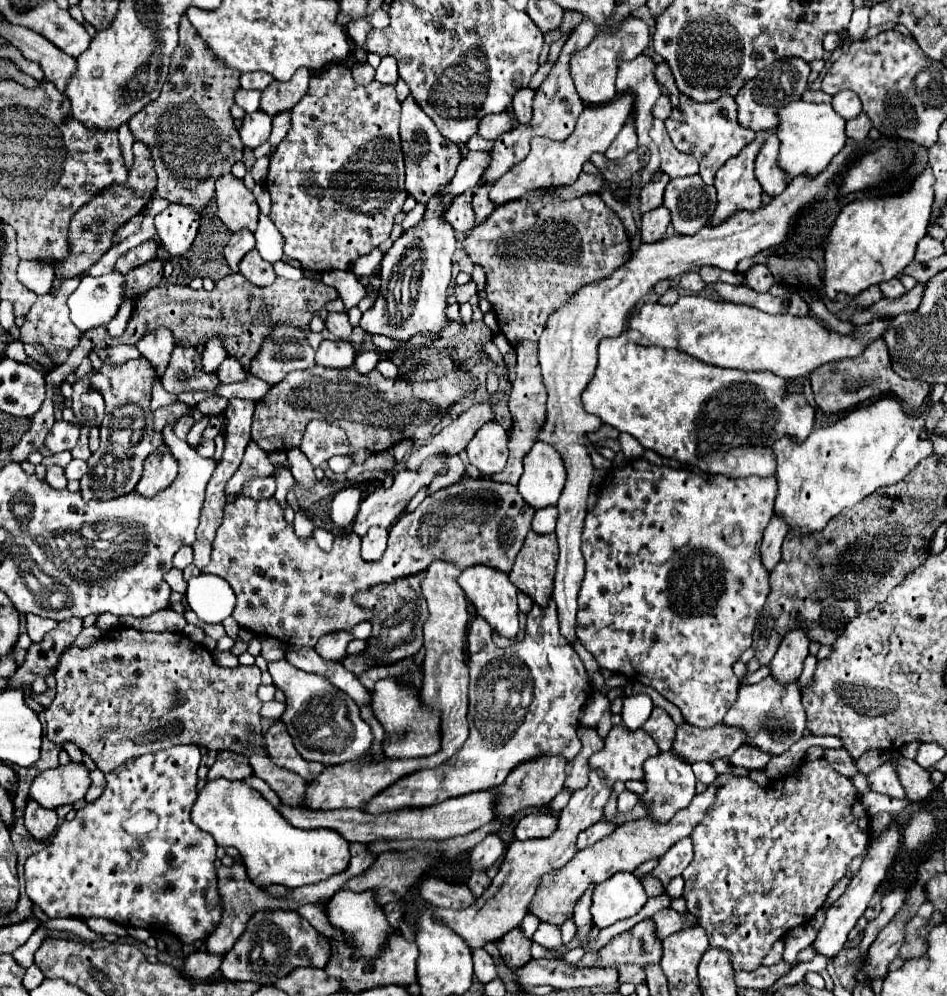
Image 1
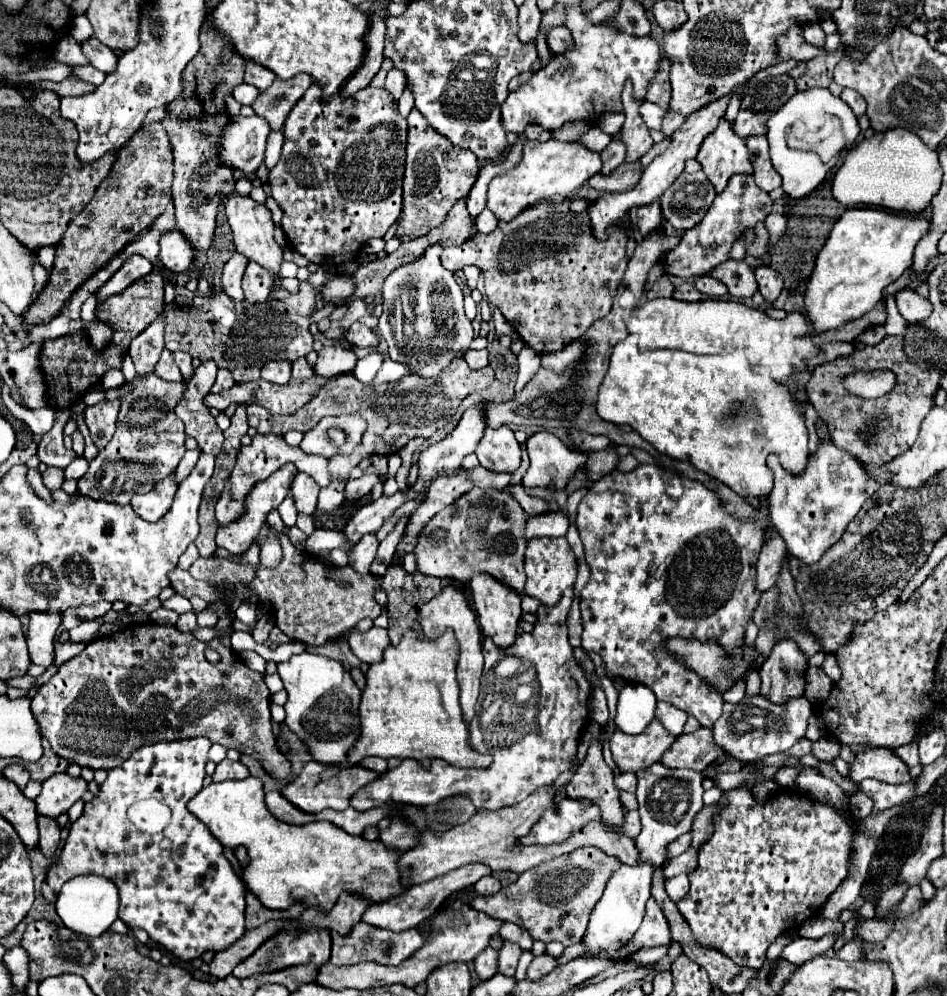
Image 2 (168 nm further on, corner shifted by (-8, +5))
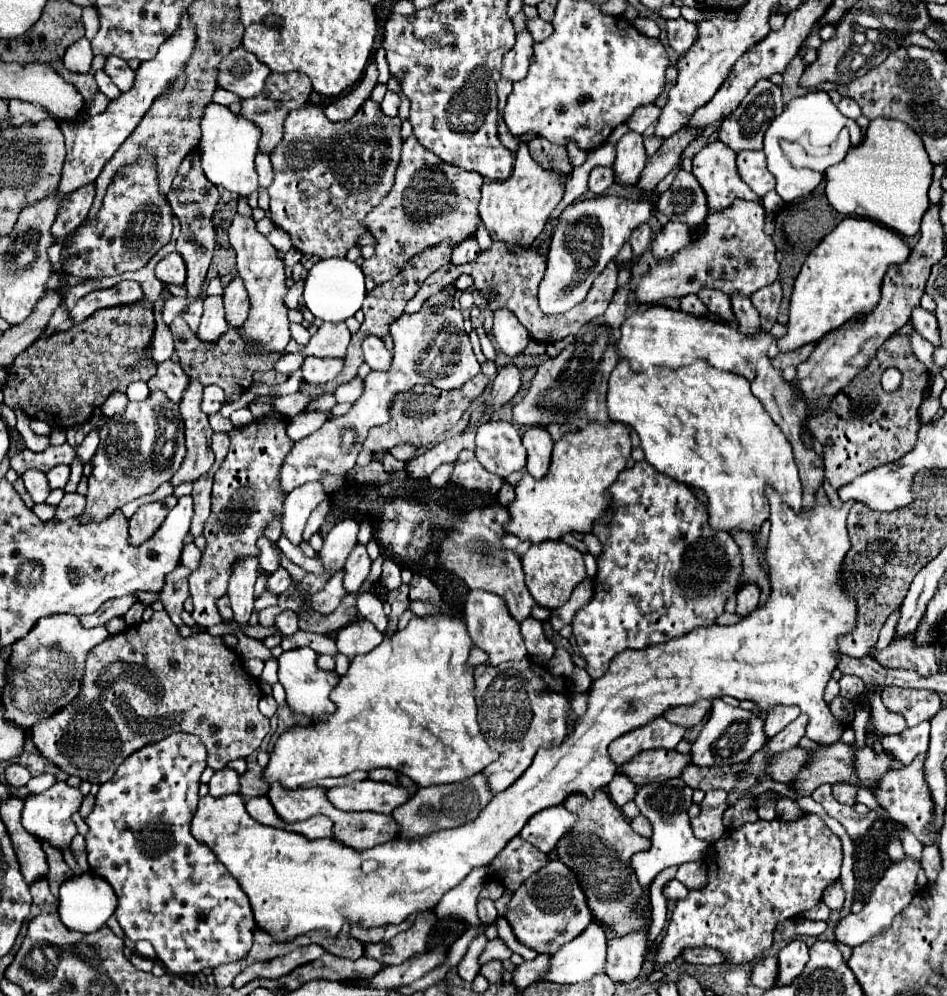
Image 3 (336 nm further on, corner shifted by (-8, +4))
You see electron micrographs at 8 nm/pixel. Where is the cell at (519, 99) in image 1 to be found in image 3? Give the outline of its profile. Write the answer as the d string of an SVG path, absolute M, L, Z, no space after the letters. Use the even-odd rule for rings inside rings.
M539 136L531 138L531 140L529 140L529 152L531 152L531 156L533 156L539 164L543 164L543 166L547 166L547 168L555 168L555 170L559 170L559 172L565 172L567 176L569 176L571 170L573 170L571 162L569 162L569 158L567 158L567 150L565 150L563 146L551 144L551 142L545 140L545 138L539 138Z

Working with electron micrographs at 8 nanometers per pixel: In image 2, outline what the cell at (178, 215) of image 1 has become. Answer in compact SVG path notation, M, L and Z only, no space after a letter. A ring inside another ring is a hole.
M171 231L163 235L159 263L173 273L183 273L193 263L193 249L191 245L187 245L187 241L179 231Z

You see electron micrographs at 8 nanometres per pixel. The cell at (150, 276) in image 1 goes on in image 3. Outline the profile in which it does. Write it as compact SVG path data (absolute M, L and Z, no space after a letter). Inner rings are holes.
M143 298L133 304L97 310L65 332L41 336L13 362L11 372L17 372L21 382L15 384L15 380L9 378L7 386L3 386L5 404L11 408L21 406L31 418L45 420L53 428L83 424L89 420L91 410L101 406L111 392L125 392L127 384L135 380L147 382L155 374L153 362L143 362L137 370L131 368L131 362L141 360L153 330L153 304Z

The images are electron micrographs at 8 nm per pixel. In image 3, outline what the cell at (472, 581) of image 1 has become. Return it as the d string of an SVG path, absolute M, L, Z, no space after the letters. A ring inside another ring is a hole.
M471 590L469 598L465 602L465 622L467 622L469 636L473 638L473 642L479 648L483 648L489 654L489 662L493 666L507 662L507 660L525 658L527 648L521 638L521 632L519 632L519 622L509 614L505 598L501 598L497 594L489 594L485 590Z

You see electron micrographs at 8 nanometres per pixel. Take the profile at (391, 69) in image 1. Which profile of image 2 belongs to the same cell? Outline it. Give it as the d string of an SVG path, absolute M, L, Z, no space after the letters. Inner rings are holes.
M393 67L393 69L387 73L385 89L391 93L391 97L393 97L395 101L399 101L401 93L403 93L403 89L405 89L405 75L403 75L403 71L399 71L399 69Z

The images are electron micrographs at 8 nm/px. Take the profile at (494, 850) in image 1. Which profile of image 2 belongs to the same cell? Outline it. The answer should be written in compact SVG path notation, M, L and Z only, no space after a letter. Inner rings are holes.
M481 863L463 865L463 867L451 871L451 873L443 875L443 877L435 877L435 879L431 879L431 881L427 881L427 883L413 885L413 887L409 887L403 895L399 895L399 897L395 897L395 899L391 899L391 901L385 901L385 903L379 903L379 905L373 905L373 907L365 909L361 921L367 923L367 925L375 925L375 927L379 927L379 929L391 929L391 931L405 931L405 929L417 927L423 919L431 917L431 915L439 909L439 905L441 905L445 899L449 899L453 893L457 893L457 891L461 891L461 889L473 885L475 881L479 881L479 879L485 877L485 875L491 875L491 869L487 869L487 867L481 865Z

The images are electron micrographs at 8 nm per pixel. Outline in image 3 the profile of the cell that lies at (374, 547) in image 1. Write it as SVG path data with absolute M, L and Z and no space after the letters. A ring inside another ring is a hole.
M357 544L345 562L345 590L357 592L361 584L367 580L371 570L371 558L367 554L365 544Z

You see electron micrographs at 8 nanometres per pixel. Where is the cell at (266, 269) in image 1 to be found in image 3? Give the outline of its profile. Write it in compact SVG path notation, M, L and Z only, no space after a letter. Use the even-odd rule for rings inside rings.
M235 278L225 290L225 310L227 310L227 324L241 326L249 314L249 298L241 278Z

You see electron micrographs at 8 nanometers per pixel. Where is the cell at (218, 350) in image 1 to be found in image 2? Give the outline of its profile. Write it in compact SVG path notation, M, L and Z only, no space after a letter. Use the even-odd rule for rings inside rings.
M207 361L193 371L191 381L187 381L187 389L183 399L179 401L175 413L185 423L185 433L199 443L203 453L217 455L223 445L223 431L217 427L203 399L215 383L217 365L215 361Z

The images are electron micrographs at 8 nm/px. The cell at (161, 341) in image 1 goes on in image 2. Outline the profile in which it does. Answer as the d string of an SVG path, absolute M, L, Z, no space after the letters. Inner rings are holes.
M165 349L161 353L161 359L159 359L157 367L155 367L155 375L161 377L163 381L183 381L183 375L181 375L179 367L175 365L173 355L171 355L169 349Z

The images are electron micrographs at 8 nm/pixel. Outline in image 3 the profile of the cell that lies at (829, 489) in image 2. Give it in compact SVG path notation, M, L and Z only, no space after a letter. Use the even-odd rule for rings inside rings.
M767 486L765 494L771 506L771 534L767 542L767 560L771 568L769 602L763 608L753 610L739 624L695 628L663 644L647 646L643 650L629 648L617 654L607 674L595 680L589 688L589 708L575 722L573 732L563 740L563 744L557 750L539 750L533 758L533 764L521 774L521 778L513 782L503 794L497 794L475 820L451 830L439 830L425 840L397 838L369 850L355 850L343 842L337 842L335 838L309 840L303 834L263 826L249 816L245 798L241 794L225 794L221 798L211 794L203 796L191 818L191 832L215 852L219 862L225 864L225 868L247 892L257 926L273 934L275 940L285 942L311 930L339 934L345 920L351 924L363 922L363 926L403 922L403 918L409 918L419 910L427 910L427 906L435 906L443 894L455 888L473 868L491 864L491 860L513 836L521 832L533 814L549 806L563 804L567 794L581 792L593 796L595 790L605 788L617 772L617 766L611 762L607 752L609 744L621 734L661 716L663 710L671 706L689 706L697 700L715 702L721 698L721 694L735 696L737 700L753 700L761 706L761 710L767 710L775 704L795 704L803 714L809 716L807 736L811 740L821 744L837 742L839 728L843 724L825 704L823 690L839 660L835 638L851 632L855 624L855 600L849 598L839 586L839 566L843 564L843 554L851 548L847 534L847 514L851 510L851 502L841 502L839 506L829 502L827 506L813 506L809 510L793 512L773 486Z

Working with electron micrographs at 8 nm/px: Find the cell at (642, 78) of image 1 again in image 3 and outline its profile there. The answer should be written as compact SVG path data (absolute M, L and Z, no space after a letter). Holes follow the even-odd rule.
M629 130L617 142L617 158L613 164L615 176L619 184L635 184L647 160L647 152L643 146L643 136Z

